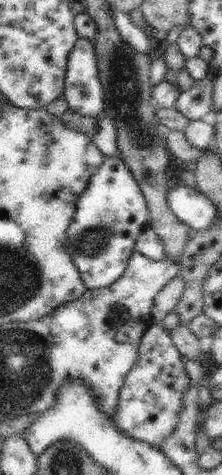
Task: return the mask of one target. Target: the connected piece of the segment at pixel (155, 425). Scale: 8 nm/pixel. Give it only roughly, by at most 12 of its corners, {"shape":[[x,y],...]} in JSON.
{"shape":[[161,324],[143,335],[112,422],[156,449],[190,387]]}

